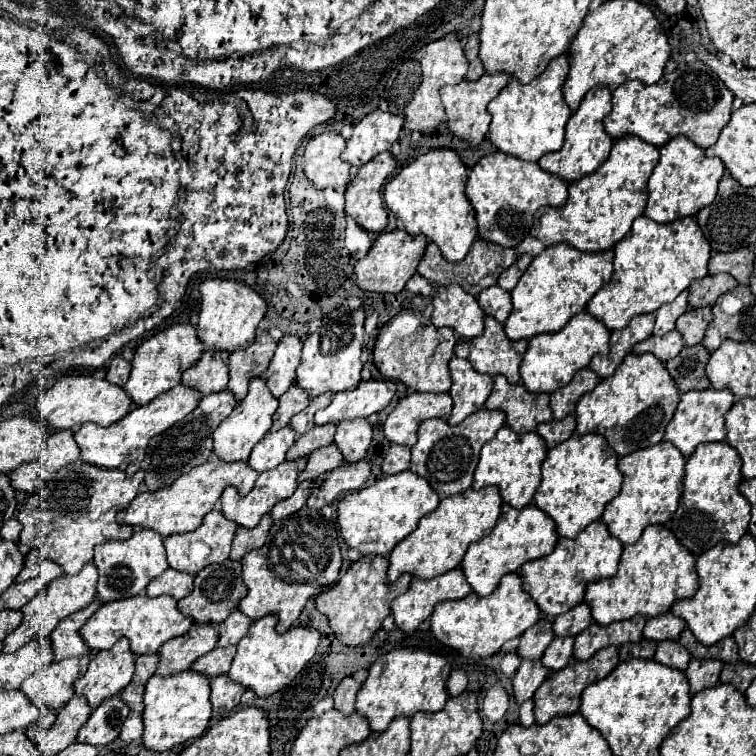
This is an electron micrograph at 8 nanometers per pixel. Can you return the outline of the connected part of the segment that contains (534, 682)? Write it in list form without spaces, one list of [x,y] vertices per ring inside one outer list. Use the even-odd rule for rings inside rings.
[[[523,659],[513,677],[513,695],[517,703],[531,699],[547,675],[549,669],[541,663],[541,659]]]

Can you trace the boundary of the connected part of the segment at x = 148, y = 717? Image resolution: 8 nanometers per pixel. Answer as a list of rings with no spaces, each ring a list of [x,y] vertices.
[[[185,669],[169,677],[153,675],[145,685],[145,711],[143,711],[143,743],[153,751],[169,751],[175,745],[197,739],[207,729],[207,723],[213,713],[211,705],[211,677],[205,673]]]

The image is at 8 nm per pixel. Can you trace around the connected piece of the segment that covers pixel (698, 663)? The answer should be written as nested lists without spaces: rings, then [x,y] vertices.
[[[691,659],[689,667],[685,671],[689,685],[691,685],[691,693],[717,685],[721,667],[723,667],[723,663],[717,659]]]

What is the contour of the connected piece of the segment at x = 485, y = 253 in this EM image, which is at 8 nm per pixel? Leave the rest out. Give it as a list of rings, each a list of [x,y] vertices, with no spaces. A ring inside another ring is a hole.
[[[479,237],[479,239],[471,245],[471,251],[469,251],[469,255],[467,255],[463,261],[459,261],[459,263],[449,263],[449,261],[445,261],[443,255],[439,253],[439,247],[435,247],[435,243],[429,243],[427,249],[425,249],[425,255],[423,255],[421,263],[419,263],[417,273],[423,275],[425,279],[429,279],[431,283],[439,283],[439,285],[457,283],[457,285],[461,285],[467,293],[471,293],[471,295],[477,297],[485,287],[495,285],[495,283],[497,283],[497,277],[501,275],[501,271],[507,269],[509,265],[513,265],[517,259],[519,259],[519,255],[517,255],[515,249],[511,249],[511,247],[499,247],[499,245],[495,245],[495,243],[485,241],[485,239]]]

